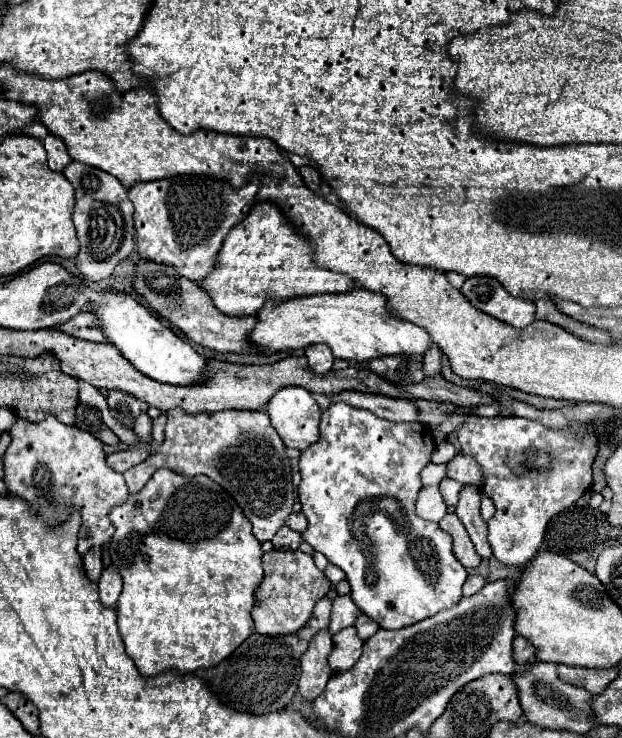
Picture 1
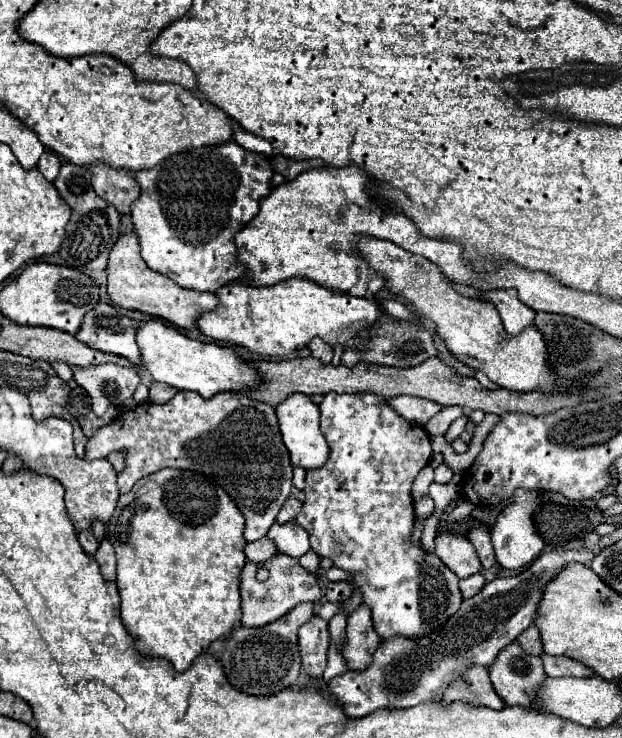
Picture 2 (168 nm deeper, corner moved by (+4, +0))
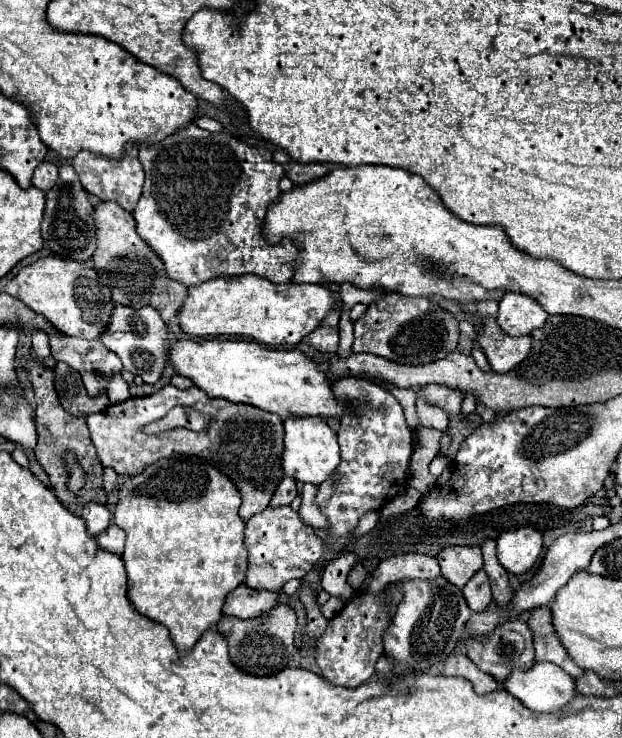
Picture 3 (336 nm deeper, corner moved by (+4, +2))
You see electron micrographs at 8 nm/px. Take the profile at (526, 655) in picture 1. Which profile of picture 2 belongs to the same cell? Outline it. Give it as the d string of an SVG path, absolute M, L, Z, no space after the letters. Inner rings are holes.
M534 624L528 626L528 632L522 632L522 634L520 634L520 640L516 640L516 642L520 642L520 646L524 648L524 652L528 652L528 654L532 654L532 656L540 656L540 654L542 654L540 634L538 634L538 630L536 630Z

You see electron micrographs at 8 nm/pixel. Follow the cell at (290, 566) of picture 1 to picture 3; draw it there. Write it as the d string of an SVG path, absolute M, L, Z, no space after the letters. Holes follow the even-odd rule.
M240 584L236 590L228 594L222 612L226 616L236 616L242 620L256 618L262 612L276 606L276 598L278 598L276 592L266 592L266 590L260 592L260 590L248 588L246 584Z

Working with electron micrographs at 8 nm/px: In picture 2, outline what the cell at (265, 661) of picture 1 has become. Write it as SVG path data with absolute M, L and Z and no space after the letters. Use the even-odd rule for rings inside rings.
M300 604L290 614L272 624L266 624L262 628L238 626L226 642L218 642L218 648L212 654L222 662L230 686L252 696L272 696L284 688L290 688L300 672L298 630L312 618L314 604Z

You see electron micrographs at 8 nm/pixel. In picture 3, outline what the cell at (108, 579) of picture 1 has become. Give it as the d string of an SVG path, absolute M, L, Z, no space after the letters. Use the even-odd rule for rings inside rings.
M110 524L110 526L98 536L98 544L100 544L104 550L110 550L110 552L116 552L116 554L122 554L124 542L126 542L126 534L124 534L122 530L118 530L116 524Z

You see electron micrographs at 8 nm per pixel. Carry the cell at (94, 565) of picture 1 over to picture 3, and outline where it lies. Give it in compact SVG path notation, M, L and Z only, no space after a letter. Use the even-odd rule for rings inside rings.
M88 502L88 506L84 506L84 510L82 510L82 518L88 524L88 532L92 536L98 536L100 532L104 532L106 526L110 526L112 514L110 514L110 510L104 504Z

